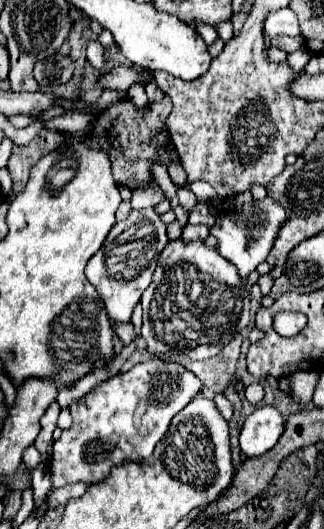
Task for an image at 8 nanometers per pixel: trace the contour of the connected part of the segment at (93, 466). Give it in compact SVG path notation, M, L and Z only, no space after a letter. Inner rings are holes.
M150 360L144 364L136 364L126 374L116 374L96 386L88 396L84 396L84 402L72 402L70 414L72 414L72 428L62 430L62 436L54 442L54 452L50 458L50 476L52 476L52 488L60 488L72 482L102 482L110 476L114 466L122 466L124 462L144 462L152 456L154 446L162 440L166 434L174 414L178 414L194 394L202 388L202 382L188 372L184 366L176 362L162 362L162 360ZM92 448L98 448L100 454L92 456Z

